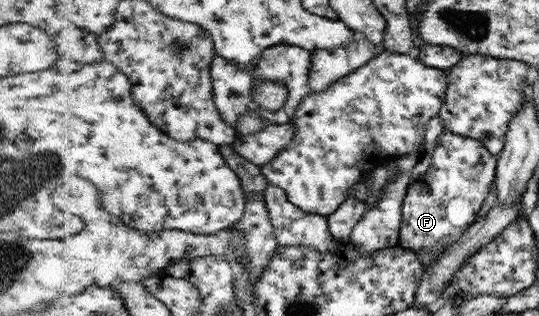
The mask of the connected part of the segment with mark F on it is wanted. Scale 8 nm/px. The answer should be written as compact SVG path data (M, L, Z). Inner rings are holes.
M448 131L440 134L437 140L436 148L434 149L434 152L431 156L430 169L426 173L424 173L418 181L414 182L407 188L407 194L405 199L403 200L403 205L401 208L403 218L399 229L398 245L402 246L403 248L407 248L408 250L413 250L414 252L419 249L426 249L426 251L430 251L430 249L432 249L432 251L434 251L436 255L442 256L446 252L446 249L448 249L448 245L442 245L443 238L448 237L452 242L458 240L459 237L462 236L462 233L466 232L466 229L469 229L470 225L473 225L478 220L477 216L479 215L484 200L486 199L486 195L488 195L488 192L490 191L491 183L495 181L497 169L497 158L493 154L490 154L488 150L486 150L485 143L483 143L482 141L478 141L478 139L473 139L470 137L463 137L462 134L455 134Z

